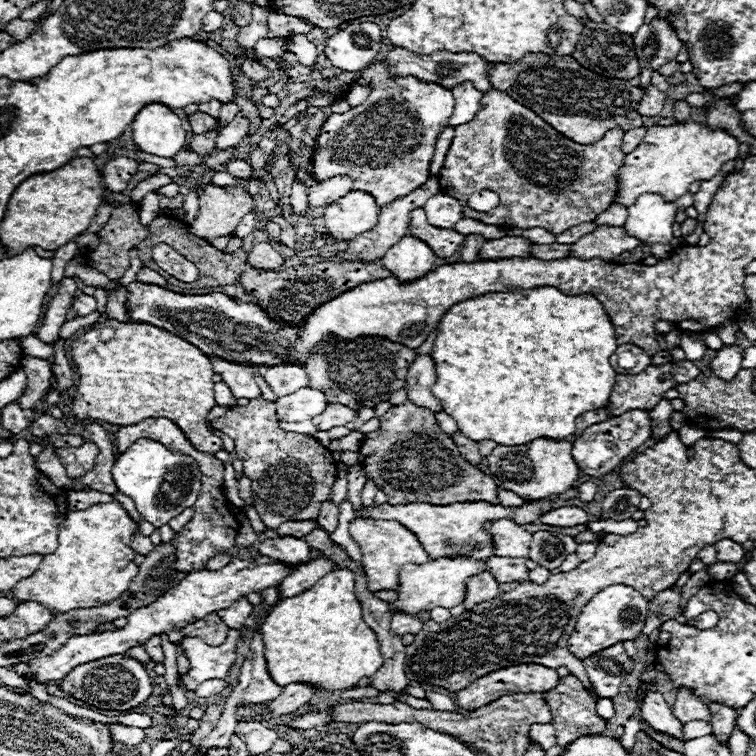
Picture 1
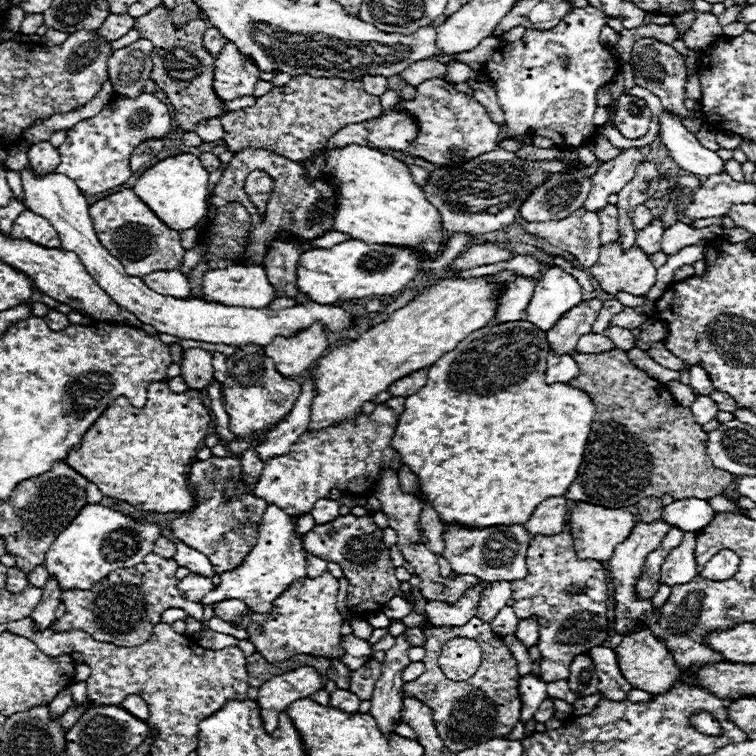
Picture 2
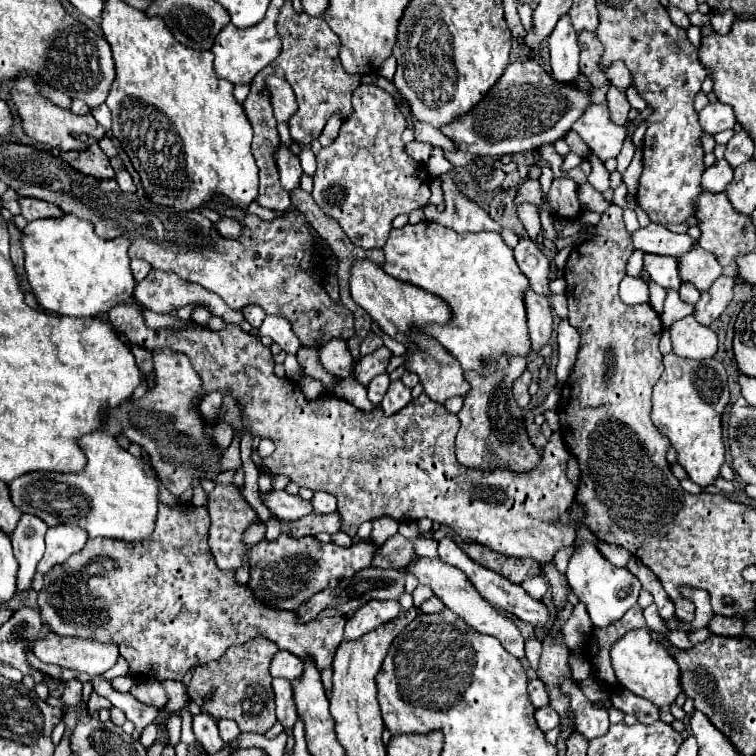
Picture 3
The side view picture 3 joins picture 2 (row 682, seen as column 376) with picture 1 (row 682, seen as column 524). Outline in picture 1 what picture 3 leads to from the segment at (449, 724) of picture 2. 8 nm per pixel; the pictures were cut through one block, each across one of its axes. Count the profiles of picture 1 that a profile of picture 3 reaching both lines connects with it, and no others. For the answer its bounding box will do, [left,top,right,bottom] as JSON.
[456,664,560,712]

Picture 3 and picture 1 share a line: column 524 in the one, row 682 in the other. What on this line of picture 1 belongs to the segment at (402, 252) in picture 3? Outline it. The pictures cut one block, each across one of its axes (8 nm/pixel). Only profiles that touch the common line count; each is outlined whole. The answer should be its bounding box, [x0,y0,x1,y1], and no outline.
[262,568,382,690]

